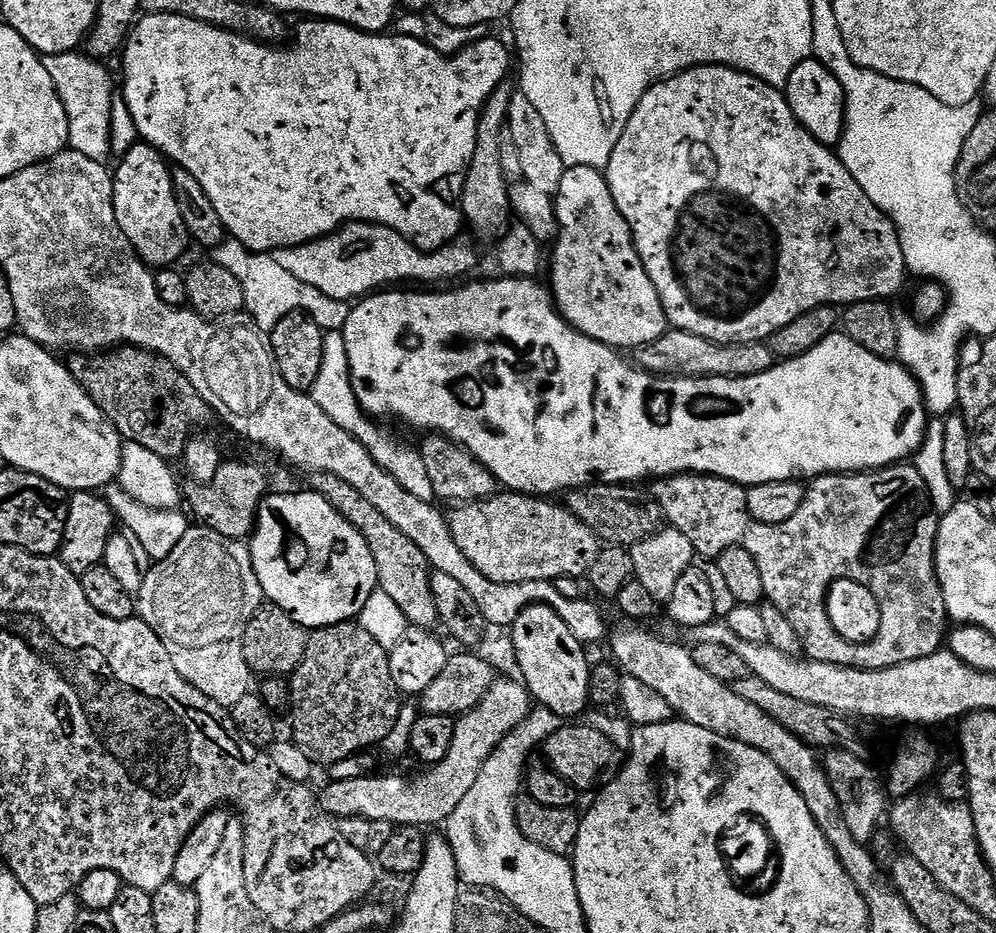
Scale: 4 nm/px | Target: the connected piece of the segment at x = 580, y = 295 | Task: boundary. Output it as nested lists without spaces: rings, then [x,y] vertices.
[[[573,163],[565,167],[562,186],[556,191],[554,199],[560,235],[554,241],[556,253],[552,256],[550,292],[560,316],[581,335],[617,350],[639,350],[662,338],[670,328],[668,319],[662,310],[658,292],[650,282],[650,274],[646,274],[642,260],[638,258],[630,226],[626,218],[622,218],[614,202],[614,194],[610,194],[610,186],[603,171],[590,164]]]

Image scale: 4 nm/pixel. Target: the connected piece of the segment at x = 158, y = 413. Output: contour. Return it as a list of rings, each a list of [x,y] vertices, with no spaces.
[[[121,346],[115,350],[105,351],[103,354],[76,354],[67,361],[68,369],[79,384],[84,387],[86,394],[90,394],[92,401],[106,414],[110,423],[119,430],[125,441],[138,443],[151,453],[160,455],[169,462],[179,461],[183,457],[189,439],[199,428],[207,426],[214,420],[212,408],[190,386],[190,382],[171,362],[154,352],[147,352],[145,348]]]

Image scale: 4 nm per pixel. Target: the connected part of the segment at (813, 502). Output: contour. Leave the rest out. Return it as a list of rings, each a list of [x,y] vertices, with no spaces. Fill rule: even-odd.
[[[901,462],[892,465],[890,468],[877,468],[870,472],[854,472],[851,474],[833,474],[831,476],[815,477],[807,485],[802,506],[798,506],[798,514],[794,514],[794,518],[790,518],[790,522],[782,522],[781,524],[758,523],[748,509],[745,485],[733,484],[732,481],[721,480],[718,476],[702,476],[699,474],[666,476],[657,479],[652,486],[650,496],[654,501],[655,507],[660,509],[663,519],[671,527],[676,528],[682,534],[686,534],[686,538],[690,538],[692,551],[697,557],[705,556],[708,562],[712,562],[719,558],[727,548],[744,548],[746,554],[750,554],[750,558],[754,558],[754,562],[758,564],[758,574],[762,574],[762,586],[764,587],[764,595],[767,603],[774,605],[777,611],[784,616],[786,622],[790,622],[790,626],[798,632],[798,638],[802,642],[804,656],[807,659],[813,660],[814,662],[833,664],[839,668],[882,670],[883,668],[902,666],[906,662],[914,662],[918,658],[926,658],[930,654],[941,651],[942,645],[946,640],[946,633],[950,628],[950,621],[948,611],[946,610],[946,602],[940,593],[940,583],[936,581],[936,535],[940,529],[940,516],[936,509],[932,507],[932,500],[928,497],[928,491],[926,490],[926,482],[922,482],[922,474],[918,474],[918,470],[911,463]],[[836,580],[858,582],[862,586],[866,586],[866,590],[870,590],[870,594],[874,594],[874,598],[880,607],[880,634],[878,642],[850,644],[847,640],[841,638],[841,636],[837,636],[834,626],[828,617],[828,605],[826,603],[828,589],[831,588],[833,582]]]

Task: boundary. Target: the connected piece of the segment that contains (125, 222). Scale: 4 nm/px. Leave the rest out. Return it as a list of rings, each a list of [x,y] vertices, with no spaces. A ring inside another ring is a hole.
[[[137,142],[127,154],[119,157],[118,163],[120,165],[114,168],[112,189],[114,190],[114,214],[118,218],[118,226],[122,226],[122,234],[126,234],[130,246],[149,268],[161,270],[179,265],[179,260],[183,258],[188,244],[190,245],[190,237],[174,191],[169,161],[157,148]]]

